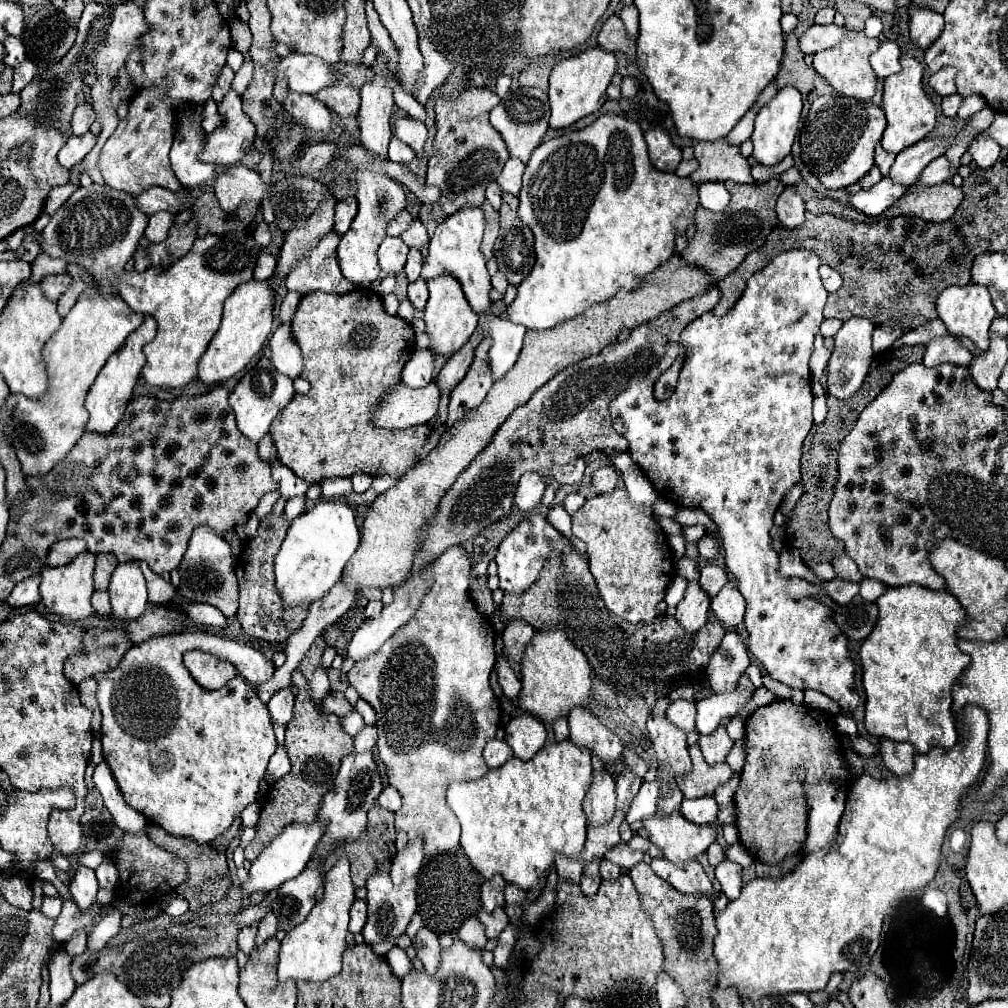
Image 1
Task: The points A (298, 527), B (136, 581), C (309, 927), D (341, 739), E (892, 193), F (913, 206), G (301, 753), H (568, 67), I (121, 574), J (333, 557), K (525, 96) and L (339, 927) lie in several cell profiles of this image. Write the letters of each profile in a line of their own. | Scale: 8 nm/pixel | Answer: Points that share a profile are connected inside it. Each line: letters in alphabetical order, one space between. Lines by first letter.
A J
B I
C L
D G
E
F
H
K

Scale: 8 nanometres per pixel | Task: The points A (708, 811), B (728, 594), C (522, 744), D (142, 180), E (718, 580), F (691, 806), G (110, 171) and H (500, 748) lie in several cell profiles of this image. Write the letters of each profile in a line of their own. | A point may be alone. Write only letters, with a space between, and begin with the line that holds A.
A F
B
C
D G
E
H

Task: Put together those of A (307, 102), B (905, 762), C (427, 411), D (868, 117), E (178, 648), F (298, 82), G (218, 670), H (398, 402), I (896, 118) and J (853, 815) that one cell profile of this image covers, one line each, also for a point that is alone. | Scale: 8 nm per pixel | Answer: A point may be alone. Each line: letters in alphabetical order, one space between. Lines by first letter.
A
B
C H
D
E
F
G
I
J

